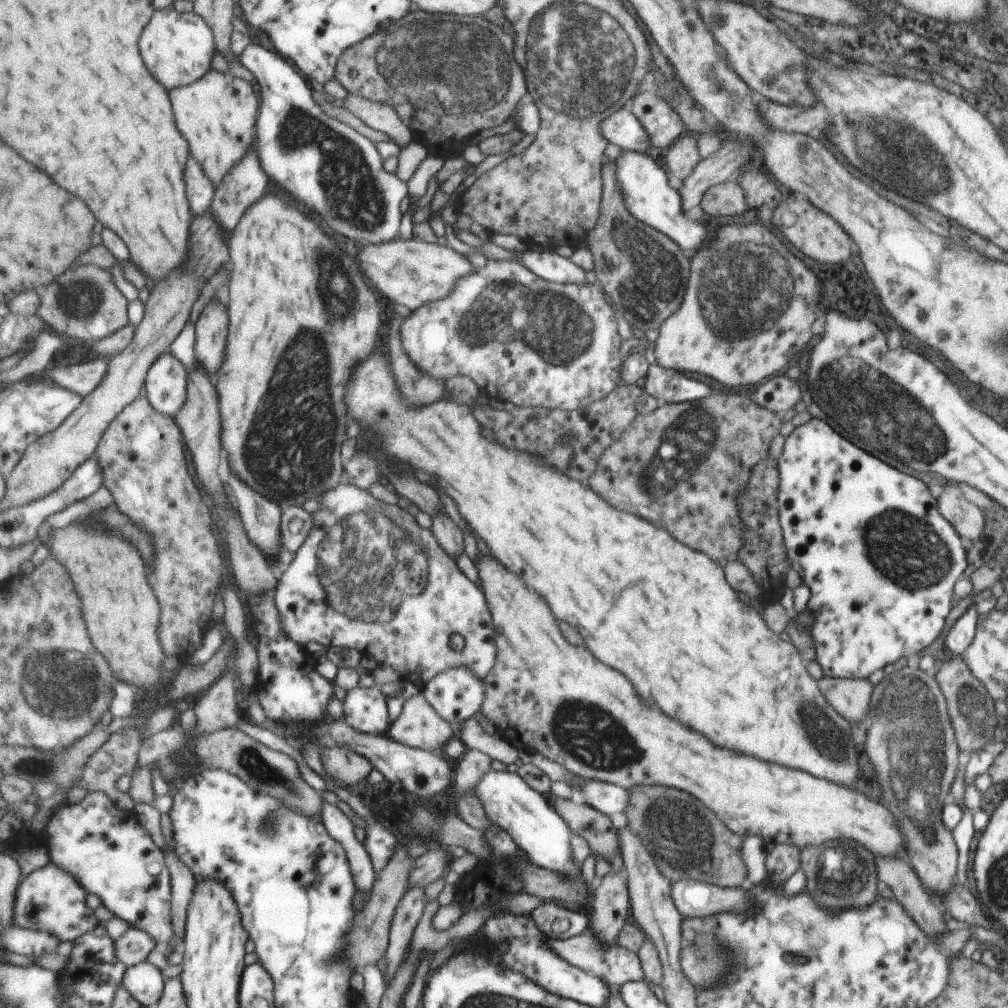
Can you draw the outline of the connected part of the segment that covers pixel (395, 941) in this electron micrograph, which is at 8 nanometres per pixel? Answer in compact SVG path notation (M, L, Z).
M411 888L405 891L399 904L395 906L388 928L388 944L384 951L385 960L387 960L385 976L389 978L389 981L407 957L411 934L413 934L417 921L421 918L426 903L423 890L424 888Z

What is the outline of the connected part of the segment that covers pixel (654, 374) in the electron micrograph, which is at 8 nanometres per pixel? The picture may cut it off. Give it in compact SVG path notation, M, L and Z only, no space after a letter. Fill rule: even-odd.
M650 364L644 376L643 393L650 394L662 404L699 402L708 397L712 390L705 382L687 378L685 374L673 369Z

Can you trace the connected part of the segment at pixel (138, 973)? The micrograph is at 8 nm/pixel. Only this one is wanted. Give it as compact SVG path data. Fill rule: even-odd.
M146 961L128 967L123 978L125 988L143 1006L158 1006L165 990L165 982L161 970Z

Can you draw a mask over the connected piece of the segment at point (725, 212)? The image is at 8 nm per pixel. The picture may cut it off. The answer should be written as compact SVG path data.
M730 181L708 188L698 205L707 216L715 218L725 218L725 216L735 218L747 208L745 196L738 182Z

